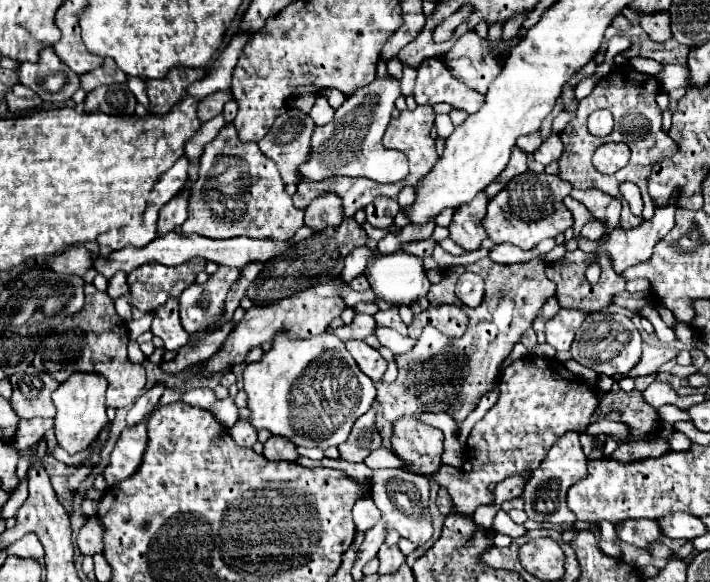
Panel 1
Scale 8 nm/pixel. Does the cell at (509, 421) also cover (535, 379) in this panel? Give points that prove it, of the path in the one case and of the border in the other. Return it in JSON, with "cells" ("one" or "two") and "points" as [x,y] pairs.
{"cells":"one","points":[[506,400]]}

